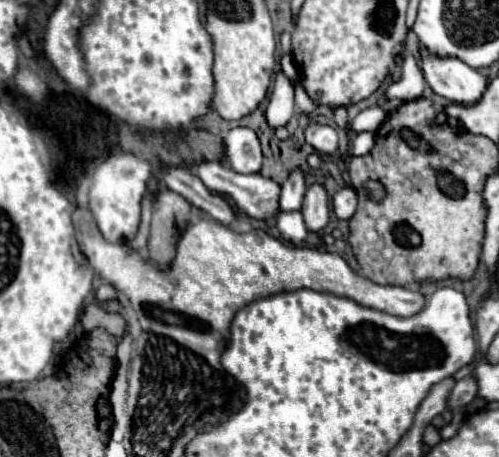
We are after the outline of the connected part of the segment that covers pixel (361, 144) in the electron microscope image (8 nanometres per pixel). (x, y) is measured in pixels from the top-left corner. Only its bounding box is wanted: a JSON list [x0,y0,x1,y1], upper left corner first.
[352,133,374,155]

